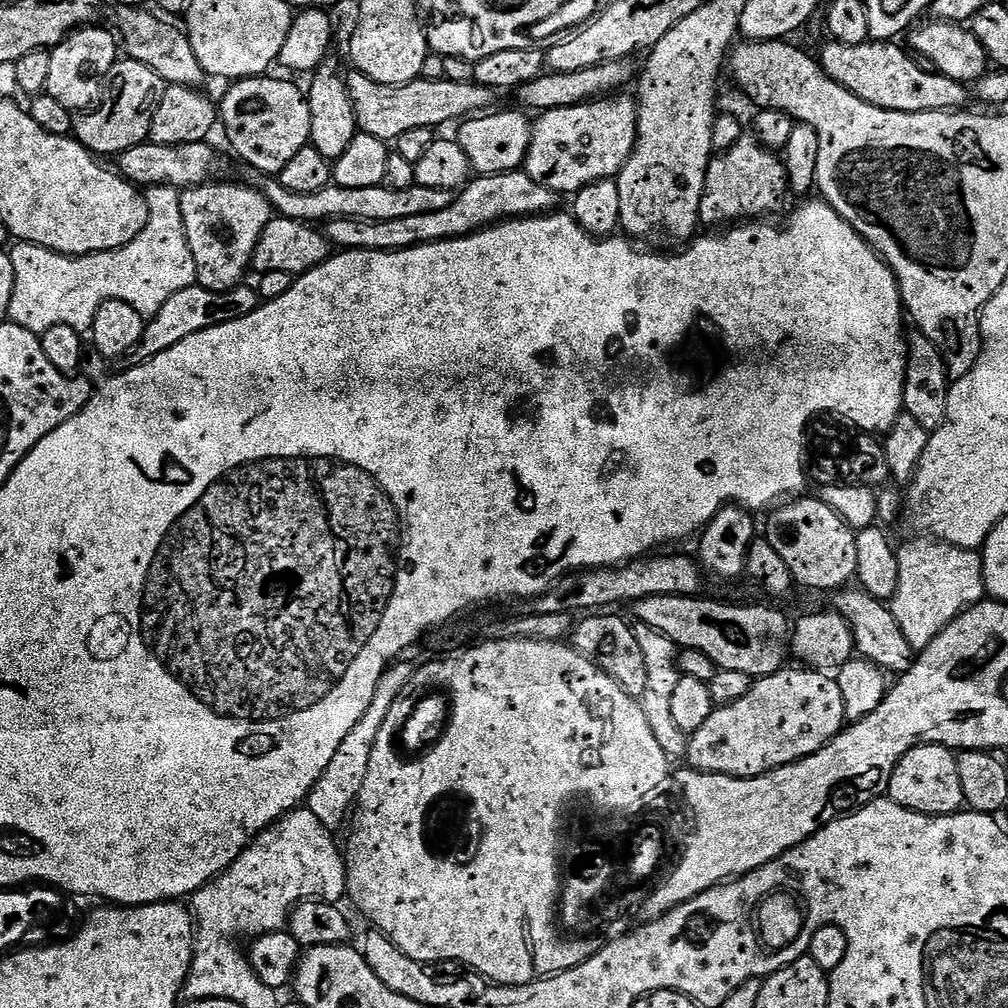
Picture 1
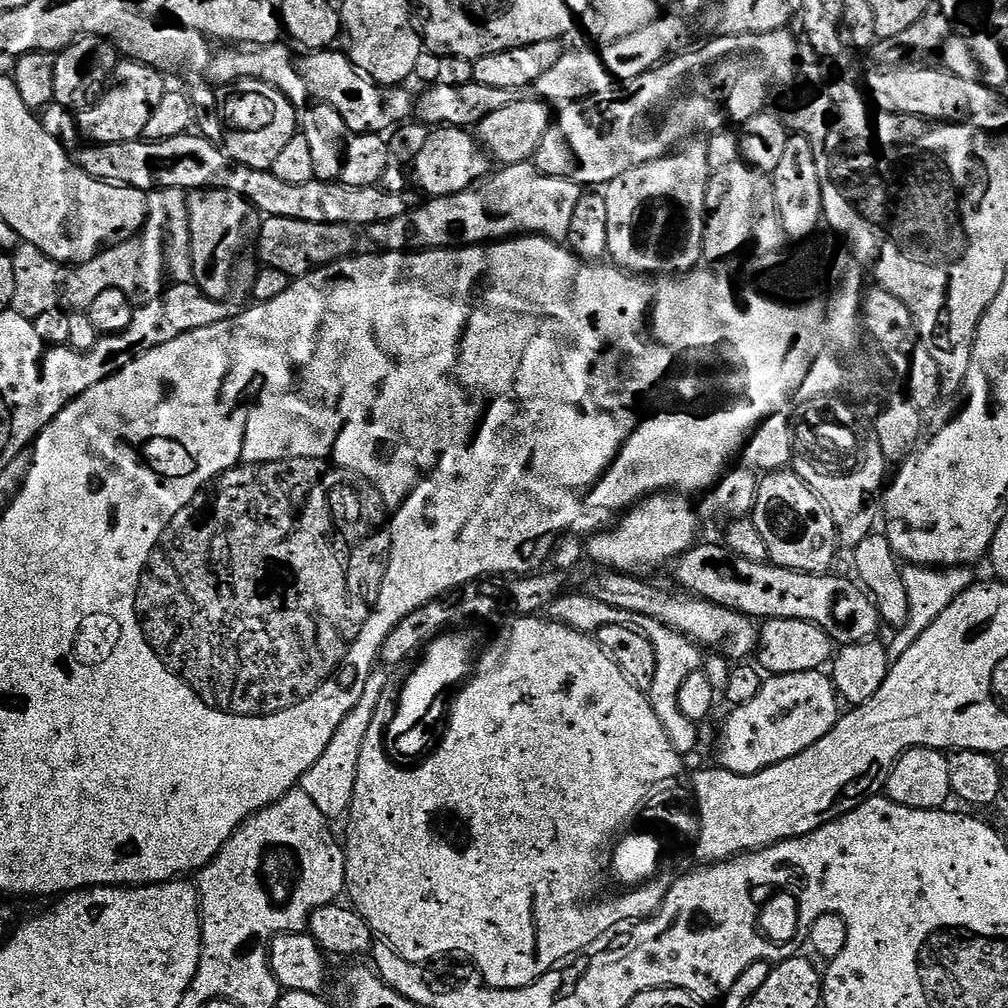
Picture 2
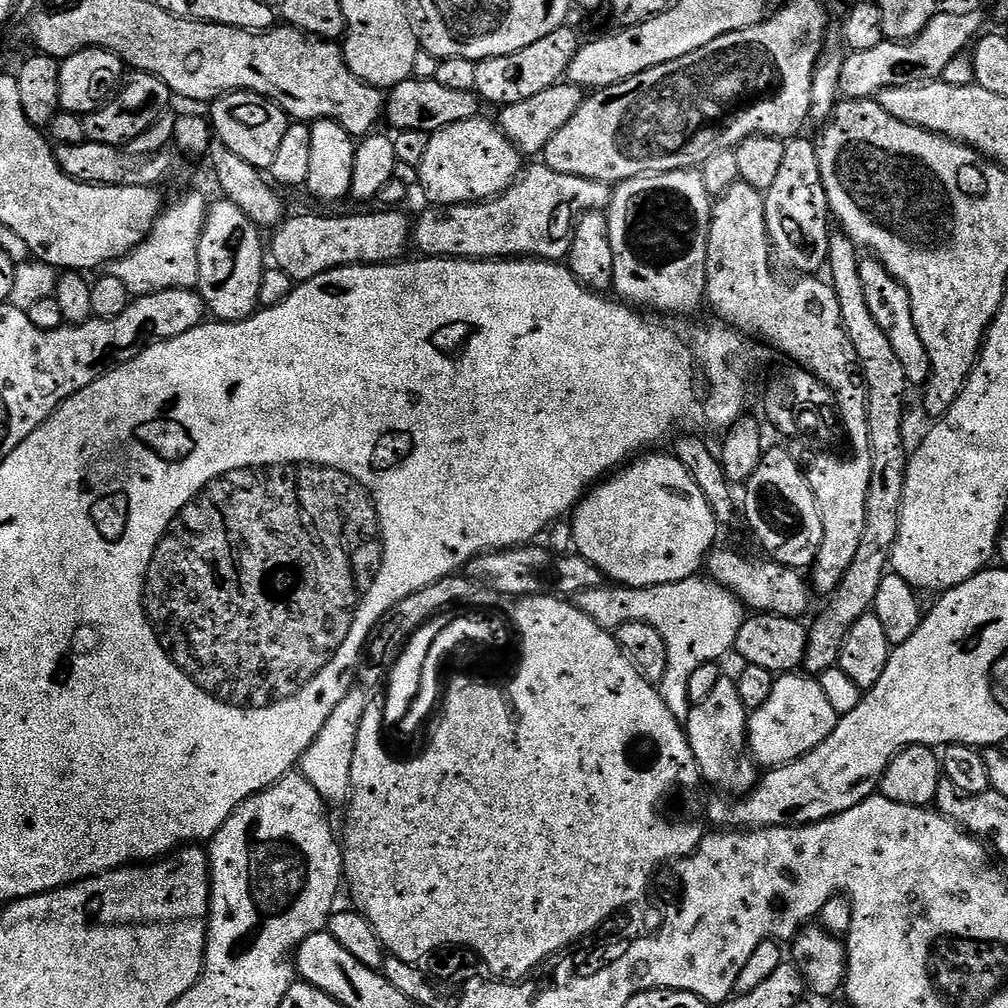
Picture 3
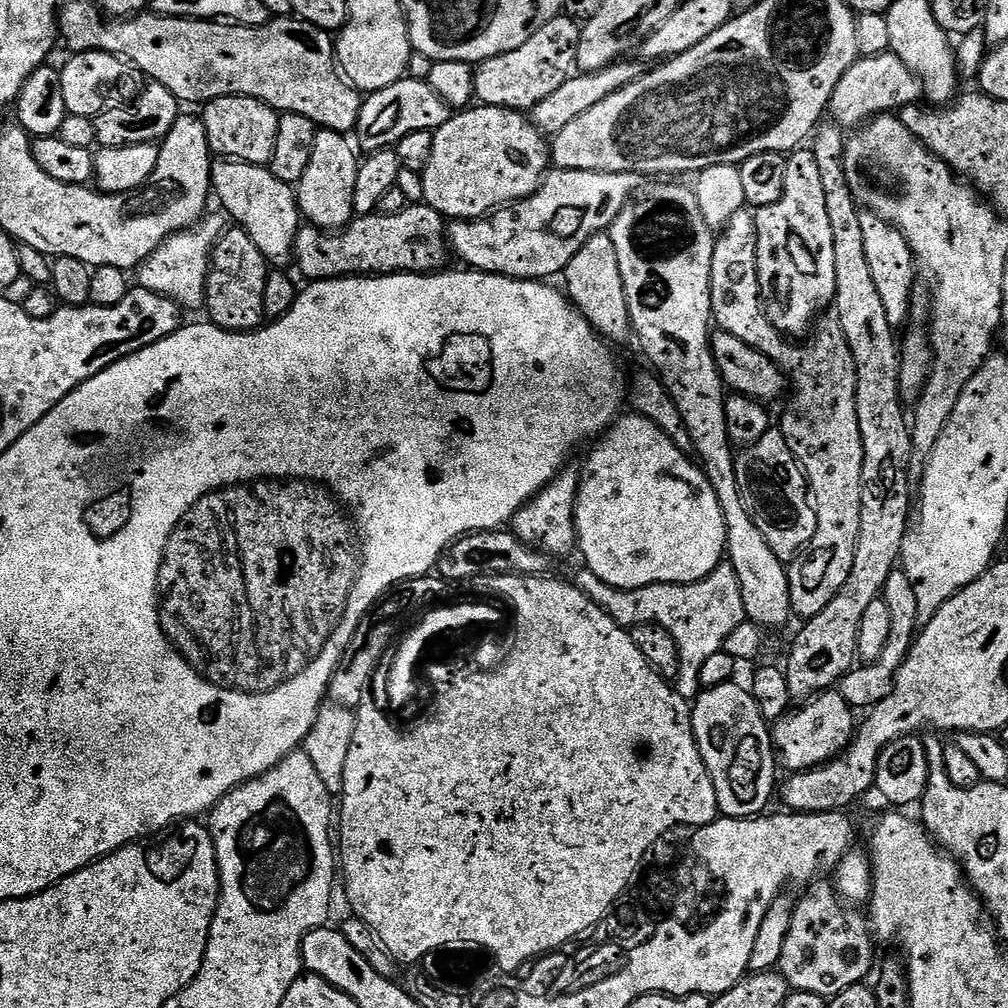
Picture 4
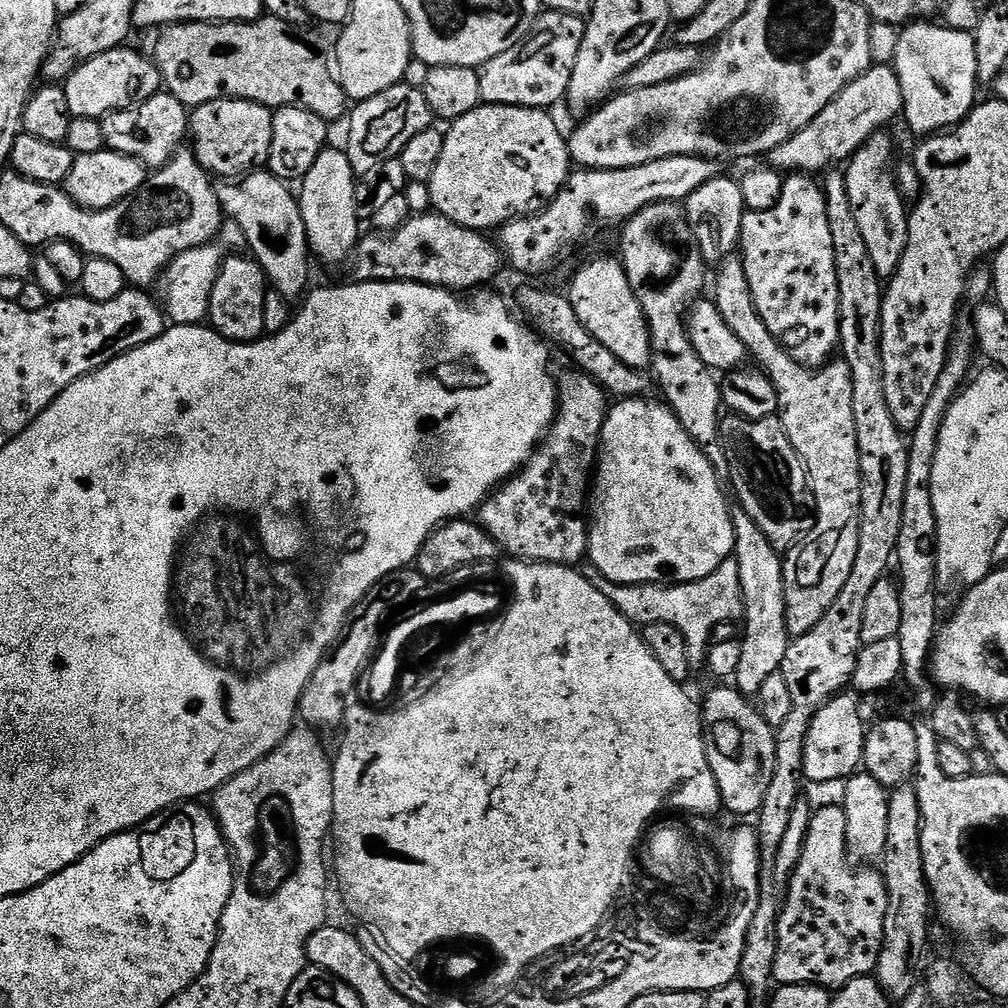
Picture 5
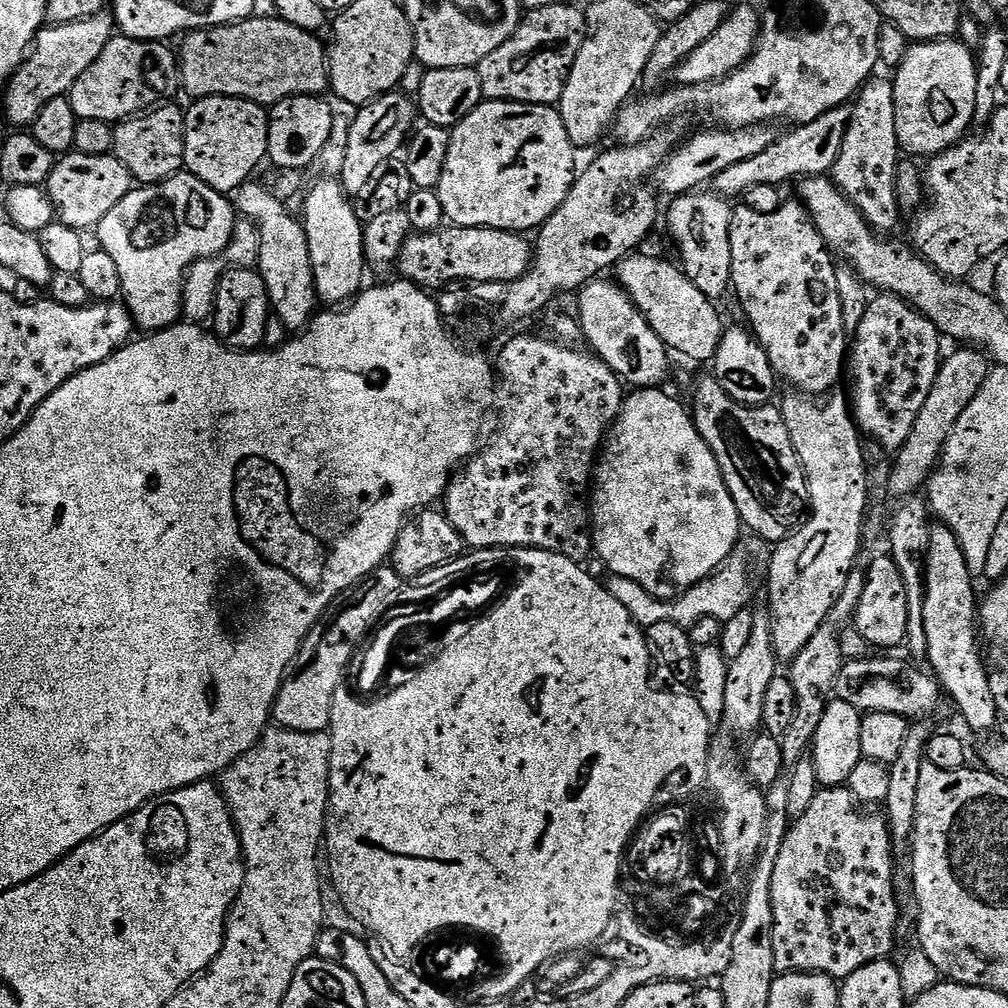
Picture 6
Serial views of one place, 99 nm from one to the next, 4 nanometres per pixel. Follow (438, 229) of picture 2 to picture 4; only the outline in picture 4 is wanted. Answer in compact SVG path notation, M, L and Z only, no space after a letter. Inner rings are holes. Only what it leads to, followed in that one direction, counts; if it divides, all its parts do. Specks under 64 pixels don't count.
M553 167L551 171L545 175L540 182L540 188L533 196L528 196L524 200L518 200L514 204L495 209L491 214L482 216L478 220L454 220L447 225L446 239L451 255L461 260L461 265L467 266L469 269L477 272L493 272L499 276L509 276L515 280L538 280L547 281L548 276L559 277L563 273L564 268L570 262L570 258L574 258L574 254L578 254L578 250L588 241L594 234L599 232L608 232L612 227L614 218L618 218L618 214L622 214L622 210L626 206L626 202L632 199L642 187L642 177L638 172L591 172L590 170L570 170L569 168Z

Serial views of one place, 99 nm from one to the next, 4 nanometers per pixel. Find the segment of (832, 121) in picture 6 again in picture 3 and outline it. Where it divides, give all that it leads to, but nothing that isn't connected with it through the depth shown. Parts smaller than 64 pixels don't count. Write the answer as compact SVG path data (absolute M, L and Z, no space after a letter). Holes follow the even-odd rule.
M979 10L960 17L958 14L937 11L931 22L913 40L886 38L871 50L848 52L842 66L841 97L849 100L870 100L879 97L880 92L887 88L931 84L932 81L941 79L945 75L944 71L951 66L952 59L981 35L984 14Z

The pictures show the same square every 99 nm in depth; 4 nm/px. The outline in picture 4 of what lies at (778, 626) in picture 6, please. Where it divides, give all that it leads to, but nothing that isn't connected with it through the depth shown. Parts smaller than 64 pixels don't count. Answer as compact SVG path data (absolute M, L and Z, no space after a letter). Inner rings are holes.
M741 210L730 218L725 228L719 229L714 246L714 262L710 262L710 302L715 327L726 334L734 334L738 342L746 342L746 346L754 346L754 350L766 354L766 358L773 360L784 371L791 391L792 388L796 391L796 397L792 400L792 412L781 418L778 431L784 435L790 450L804 470L818 518L818 530L814 538L808 547L787 565L793 617L801 616L801 621L807 622L822 610L826 610L826 606L830 606L830 598L834 598L834 594L842 590L846 578L850 578L850 566L854 566L854 550L860 525L864 457L862 430L858 430L854 354L850 350L850 342L846 342L846 334L842 330L840 320L834 314L821 315L803 342L793 342L786 338L784 333L779 332L766 318L764 305L760 303L760 283L756 270L756 218L751 211Z

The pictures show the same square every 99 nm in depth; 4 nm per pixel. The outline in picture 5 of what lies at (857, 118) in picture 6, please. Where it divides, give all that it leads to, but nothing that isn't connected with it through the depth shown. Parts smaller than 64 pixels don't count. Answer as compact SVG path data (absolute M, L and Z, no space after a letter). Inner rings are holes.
M884 130L876 131L871 137L847 161L846 167L843 169L844 182L846 184L846 198L850 200L850 210L854 214L854 222L858 222L858 230L862 233L862 242L866 242L866 250L870 254L870 262L874 262L874 270L882 278L890 278L896 272L896 267L900 265L902 254L906 250L906 238L908 237L908 214L910 211L909 205L906 203L905 197L897 188L894 177L894 164L892 168L892 140L888 137L889 133Z

